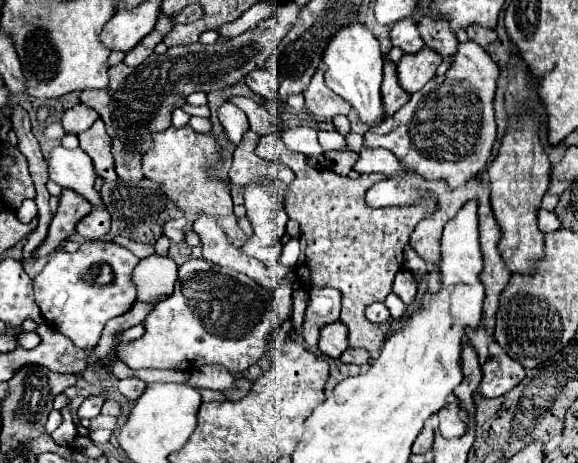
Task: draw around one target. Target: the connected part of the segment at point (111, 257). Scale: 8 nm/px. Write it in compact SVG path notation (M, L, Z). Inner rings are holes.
M85 242L77 252L57 250L35 278L35 302L51 328L71 338L71 342L87 352L87 364L97 364L95 346L107 320L125 314L135 302L135 286L131 272L139 258L115 242Z

